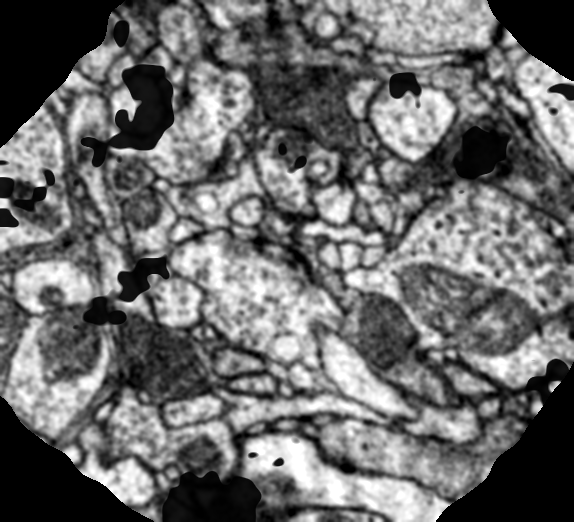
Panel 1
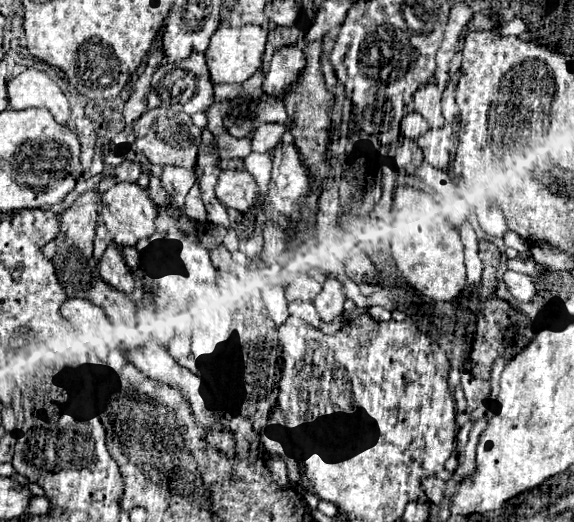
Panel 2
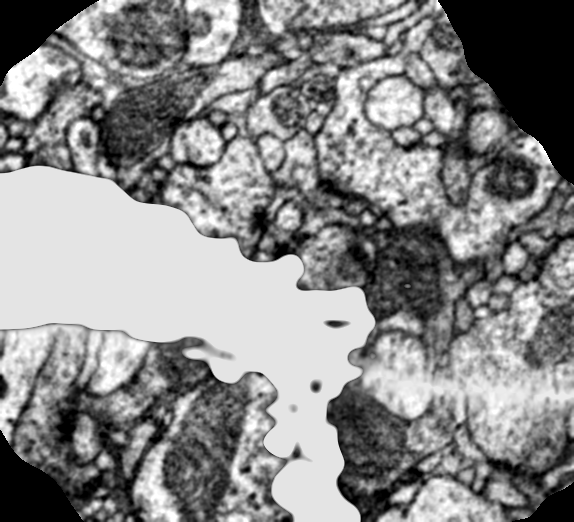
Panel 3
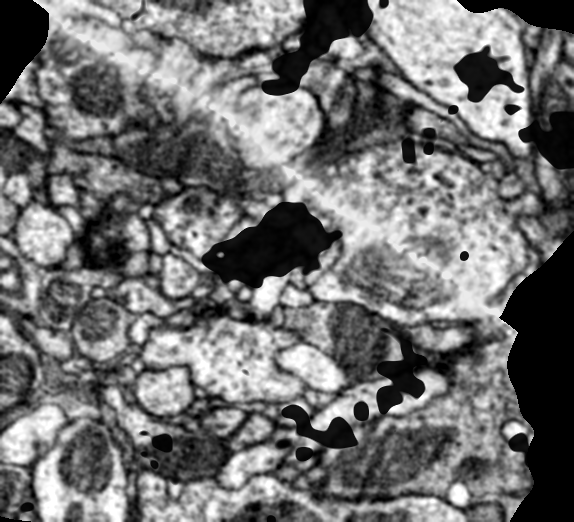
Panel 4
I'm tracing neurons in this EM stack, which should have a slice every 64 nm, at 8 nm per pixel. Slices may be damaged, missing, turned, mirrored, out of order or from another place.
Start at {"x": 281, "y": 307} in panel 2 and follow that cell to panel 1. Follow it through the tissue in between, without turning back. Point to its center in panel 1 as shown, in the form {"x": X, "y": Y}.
{"x": 328, "y": 252}

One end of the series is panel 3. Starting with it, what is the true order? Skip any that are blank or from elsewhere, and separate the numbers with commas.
3, 1, 4, 2

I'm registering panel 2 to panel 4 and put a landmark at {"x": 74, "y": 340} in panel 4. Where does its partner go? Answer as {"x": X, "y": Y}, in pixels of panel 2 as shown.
{"x": 146, "y": 112}

